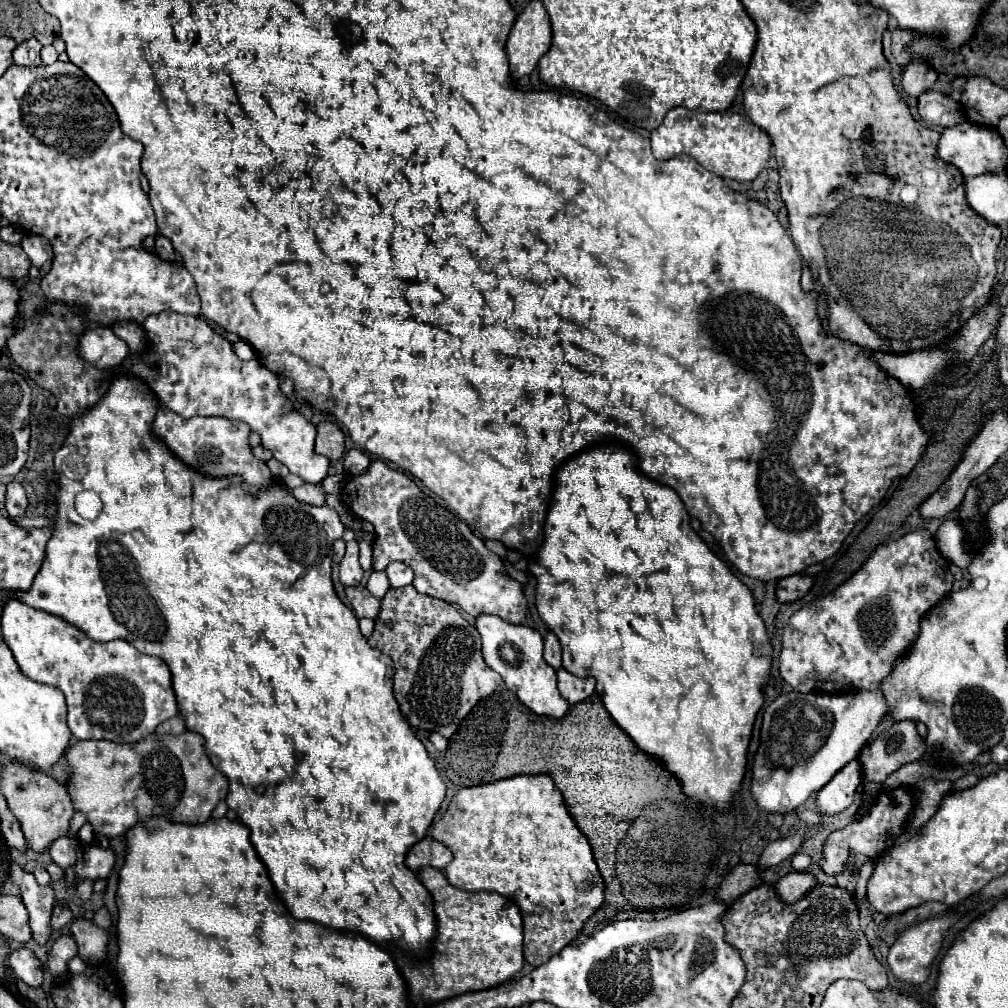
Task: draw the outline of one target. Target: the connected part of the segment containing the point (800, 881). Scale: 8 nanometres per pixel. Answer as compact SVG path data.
M790 872L788 876L780 878L776 882L776 892L780 896L780 900L784 900L786 904L800 900L804 894L808 894L814 886L816 886L816 878L810 872Z

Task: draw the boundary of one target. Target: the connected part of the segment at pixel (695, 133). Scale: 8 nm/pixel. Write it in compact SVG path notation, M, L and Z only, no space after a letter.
M672 108L664 122L652 130L652 154L656 160L668 160L678 154L692 156L708 172L738 182L752 182L770 158L770 136L756 124L734 112L692 112L688 108Z

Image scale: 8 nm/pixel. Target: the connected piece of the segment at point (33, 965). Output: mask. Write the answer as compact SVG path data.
M26 946L16 948L10 952L8 956L8 964L14 970L14 974L24 980L28 986L40 986L42 984L42 964L38 962L38 958L34 956L34 952Z

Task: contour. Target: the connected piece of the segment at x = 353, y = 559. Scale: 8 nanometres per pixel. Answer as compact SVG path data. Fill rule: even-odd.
M352 540L346 544L346 556L340 562L340 582L344 586L358 586L364 576L364 570L358 562L358 542Z

